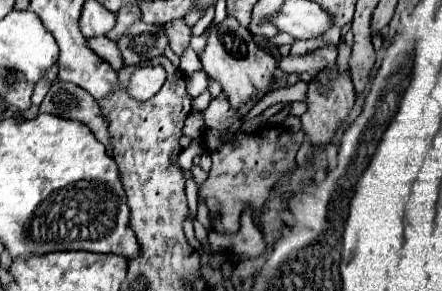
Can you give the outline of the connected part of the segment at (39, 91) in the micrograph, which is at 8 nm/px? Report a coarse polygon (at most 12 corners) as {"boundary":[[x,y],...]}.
{"boundary":[[56,65],[46,73],[42,81],[34,87],[32,103],[40,105],[44,95],[48,93],[50,81],[56,77]]}

